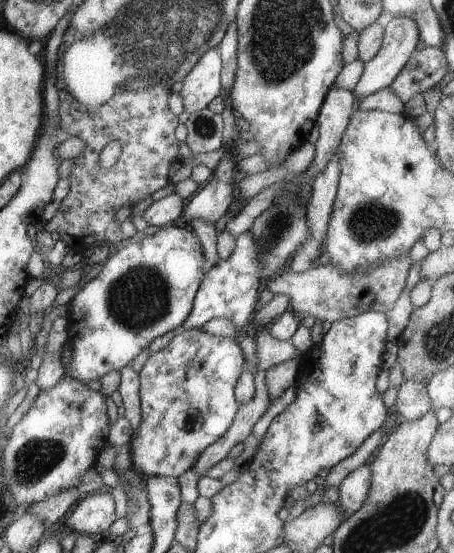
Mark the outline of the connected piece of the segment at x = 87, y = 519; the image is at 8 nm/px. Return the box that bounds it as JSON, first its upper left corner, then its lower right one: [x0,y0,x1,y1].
[65,492,117,534]

